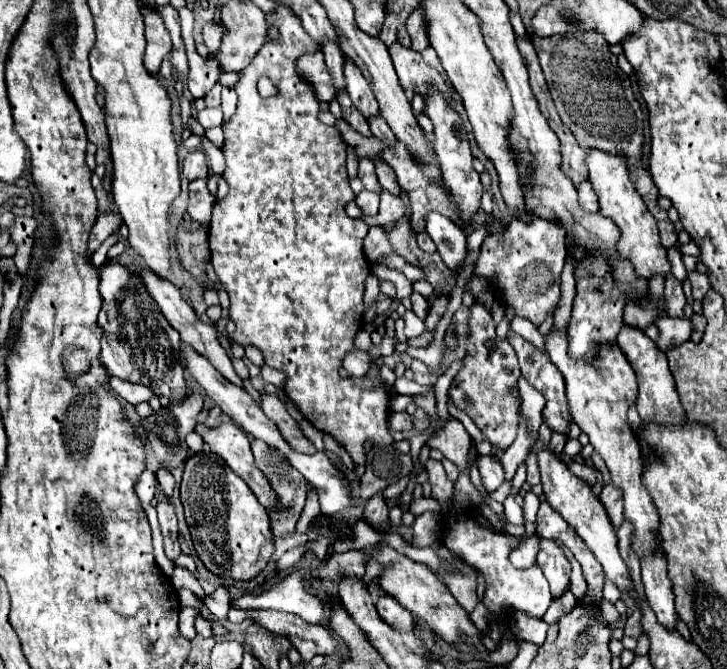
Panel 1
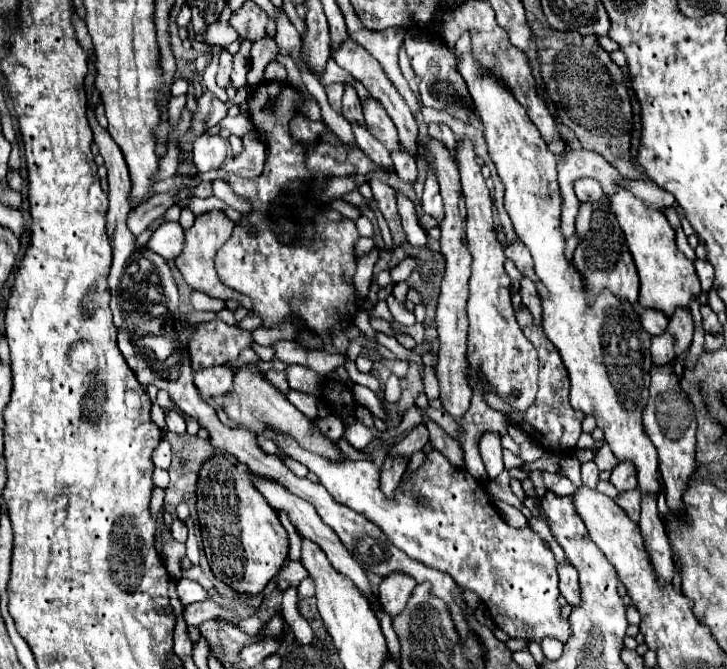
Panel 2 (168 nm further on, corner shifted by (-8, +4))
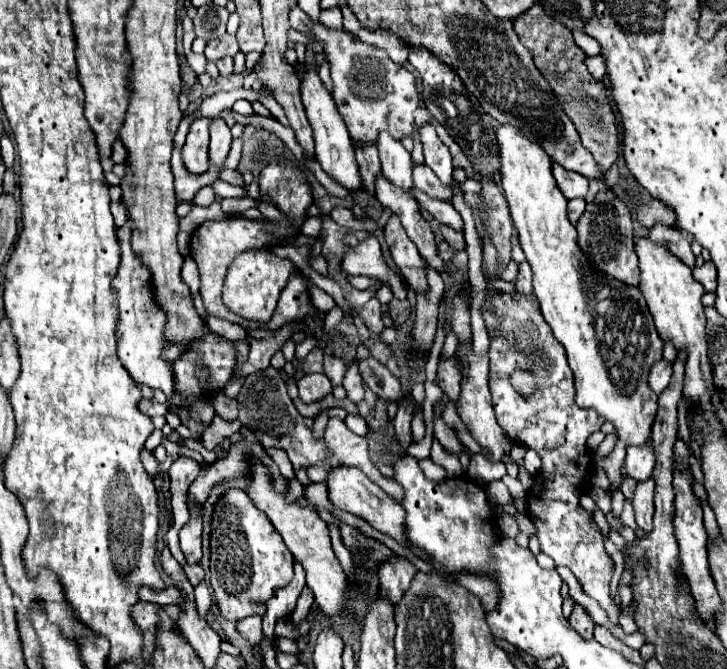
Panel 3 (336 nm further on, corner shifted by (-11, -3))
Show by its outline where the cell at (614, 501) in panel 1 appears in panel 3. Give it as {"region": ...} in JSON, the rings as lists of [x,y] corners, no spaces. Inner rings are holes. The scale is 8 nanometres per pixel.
{"region":[[[628,446],[628,454],[624,460],[626,476],[634,478],[636,482],[646,482],[652,474],[654,468],[654,458],[652,458],[652,446]]]}

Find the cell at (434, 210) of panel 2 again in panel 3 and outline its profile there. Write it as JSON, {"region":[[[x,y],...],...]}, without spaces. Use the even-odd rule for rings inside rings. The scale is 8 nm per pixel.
{"region":[[[430,124],[420,126],[420,140],[422,140],[422,146],[424,146],[424,162],[434,170],[438,180],[446,188],[450,188],[452,172],[454,172],[450,150],[440,142],[436,130]]]}

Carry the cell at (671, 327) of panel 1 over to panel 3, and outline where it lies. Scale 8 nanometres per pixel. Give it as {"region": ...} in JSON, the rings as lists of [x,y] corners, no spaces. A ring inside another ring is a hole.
{"region":[[[660,360],[660,362],[656,362],[656,364],[652,366],[648,384],[652,386],[652,390],[654,390],[656,394],[660,394],[660,392],[668,386],[670,378],[672,378],[672,362],[668,362],[668,360]]]}

